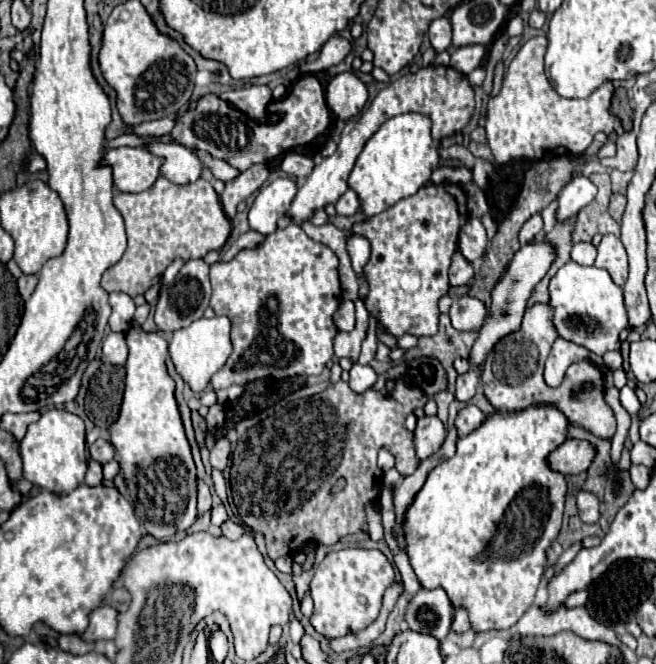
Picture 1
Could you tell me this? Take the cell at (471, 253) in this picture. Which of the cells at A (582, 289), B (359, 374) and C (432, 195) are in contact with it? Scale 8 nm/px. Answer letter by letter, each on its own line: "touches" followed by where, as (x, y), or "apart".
A: apart
B: apart
C: touches (459, 230)

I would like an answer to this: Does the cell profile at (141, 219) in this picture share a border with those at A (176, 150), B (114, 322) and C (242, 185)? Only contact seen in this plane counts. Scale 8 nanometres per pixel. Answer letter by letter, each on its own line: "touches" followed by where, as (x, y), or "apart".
A: touches (178, 183)
B: touches (121, 291)
C: touches (223, 208)

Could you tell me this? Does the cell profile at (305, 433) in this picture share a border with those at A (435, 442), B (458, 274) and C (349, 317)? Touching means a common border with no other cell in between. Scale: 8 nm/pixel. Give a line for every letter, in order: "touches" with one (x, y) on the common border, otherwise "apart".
A: touches (414, 446)
B: apart
C: apart

